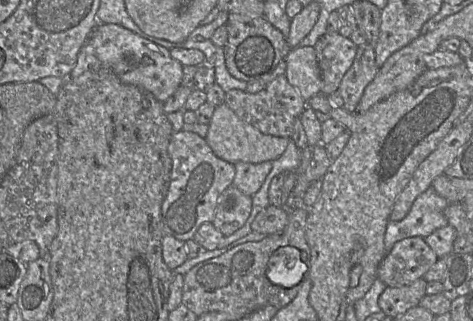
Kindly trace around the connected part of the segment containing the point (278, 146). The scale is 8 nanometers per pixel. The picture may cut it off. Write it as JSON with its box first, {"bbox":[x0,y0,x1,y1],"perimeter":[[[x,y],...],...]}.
{"bbox":[205,103,291,165],"perimeter":[[[223,103],[214,109],[205,140],[218,158],[234,165],[238,162],[257,164],[274,161],[284,153],[291,139],[261,133]]]}

